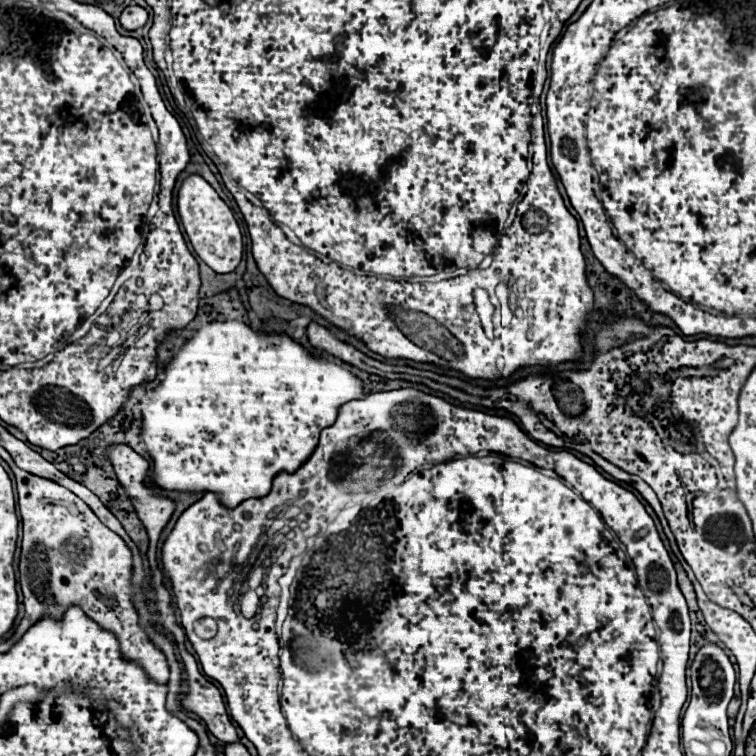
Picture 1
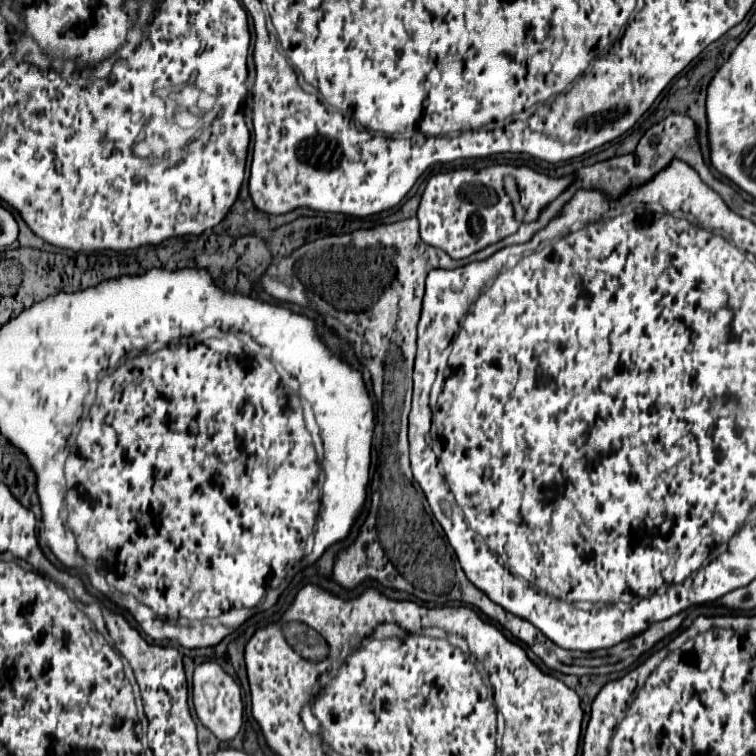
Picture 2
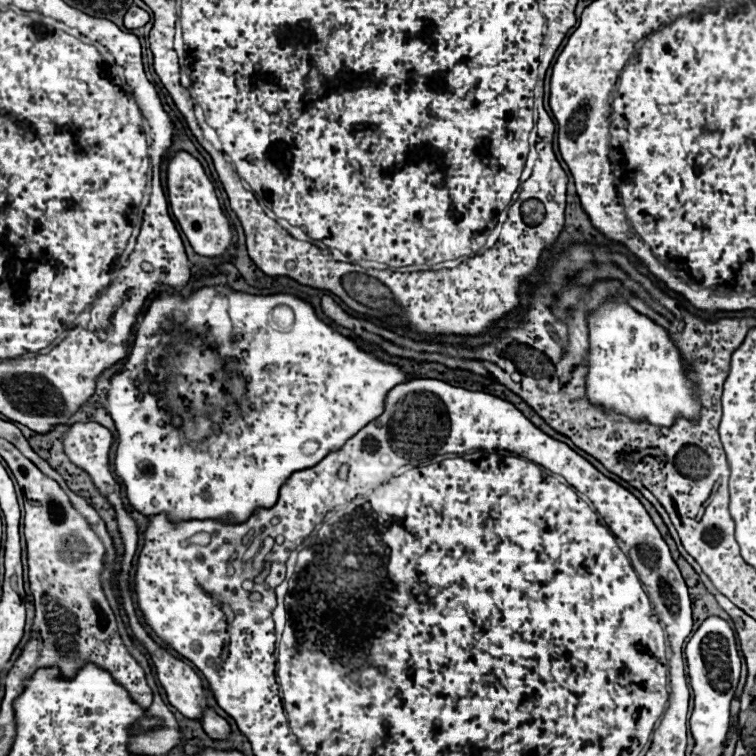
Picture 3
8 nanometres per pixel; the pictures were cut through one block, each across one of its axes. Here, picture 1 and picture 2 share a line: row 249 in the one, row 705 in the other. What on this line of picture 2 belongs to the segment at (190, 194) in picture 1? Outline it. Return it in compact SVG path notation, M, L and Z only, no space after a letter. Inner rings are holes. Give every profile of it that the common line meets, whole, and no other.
M202 662L200 666L196 666L194 676L192 676L192 702L194 702L194 710L196 710L198 720L220 742L228 742L228 740L232 740L238 734L238 730L242 726L242 714L244 714L240 688L232 680L232 676L224 672L224 668L220 664L216 664L216 662Z

